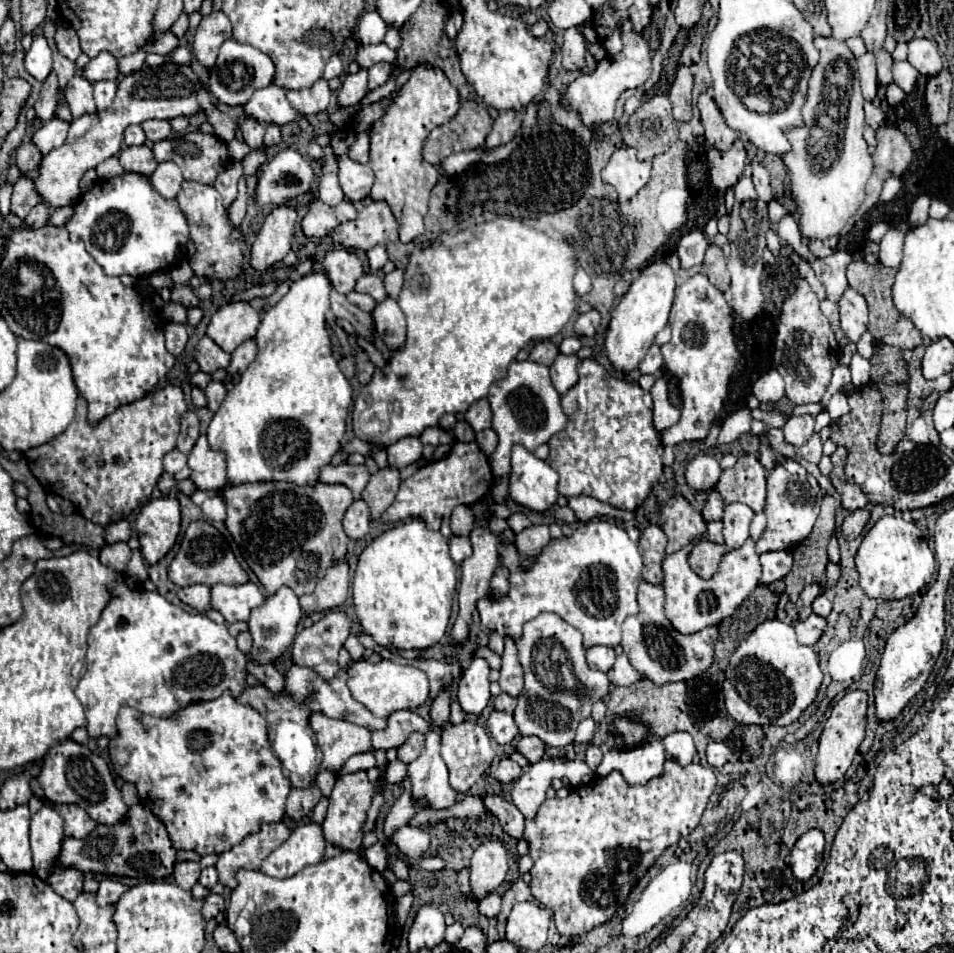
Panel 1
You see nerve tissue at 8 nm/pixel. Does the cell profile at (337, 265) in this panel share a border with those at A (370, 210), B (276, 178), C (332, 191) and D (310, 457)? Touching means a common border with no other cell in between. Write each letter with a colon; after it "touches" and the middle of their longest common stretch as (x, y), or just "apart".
A: touches (345, 248)
B: apart
C: apart
D: touches (328, 277)

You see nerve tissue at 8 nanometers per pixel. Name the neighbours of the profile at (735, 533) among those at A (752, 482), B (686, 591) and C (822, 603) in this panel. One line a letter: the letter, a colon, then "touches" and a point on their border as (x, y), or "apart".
A: touches (742, 503)
B: touches (739, 546)
C: apart

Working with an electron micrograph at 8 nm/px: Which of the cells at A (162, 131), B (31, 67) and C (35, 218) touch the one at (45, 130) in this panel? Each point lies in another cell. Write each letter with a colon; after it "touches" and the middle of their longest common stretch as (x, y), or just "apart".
A: apart
B: apart
C: apart

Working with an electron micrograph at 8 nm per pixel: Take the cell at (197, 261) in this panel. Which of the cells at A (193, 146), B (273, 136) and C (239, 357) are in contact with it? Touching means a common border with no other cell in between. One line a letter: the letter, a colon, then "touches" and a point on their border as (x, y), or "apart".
A: touches (199, 182)
B: apart
C: apart

